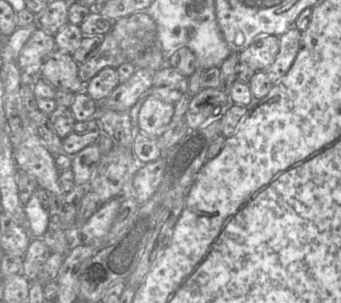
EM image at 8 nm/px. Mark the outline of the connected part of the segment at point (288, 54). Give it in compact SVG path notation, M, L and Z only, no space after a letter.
M294 26L279 36L279 51L274 62L264 71L269 81L274 85L292 67L300 50L301 32Z

